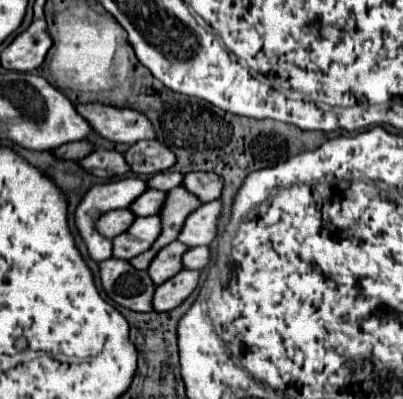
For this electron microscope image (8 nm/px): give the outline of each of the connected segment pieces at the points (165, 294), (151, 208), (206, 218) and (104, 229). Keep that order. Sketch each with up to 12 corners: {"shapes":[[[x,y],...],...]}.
{"shapes":[[[180,270],[154,290],[152,308],[168,312],[186,300],[198,270]],[[146,190],[130,204],[136,216],[154,216],[162,208],[164,192]],[[220,200],[206,202],[186,218],[178,242],[188,248],[216,236]],[[128,208],[102,214],[94,228],[104,238],[128,230],[134,214]]]}

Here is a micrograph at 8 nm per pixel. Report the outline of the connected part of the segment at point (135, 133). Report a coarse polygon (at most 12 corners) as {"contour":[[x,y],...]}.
{"contour":[[76,104],[92,132],[110,142],[152,140],[144,114]]}

